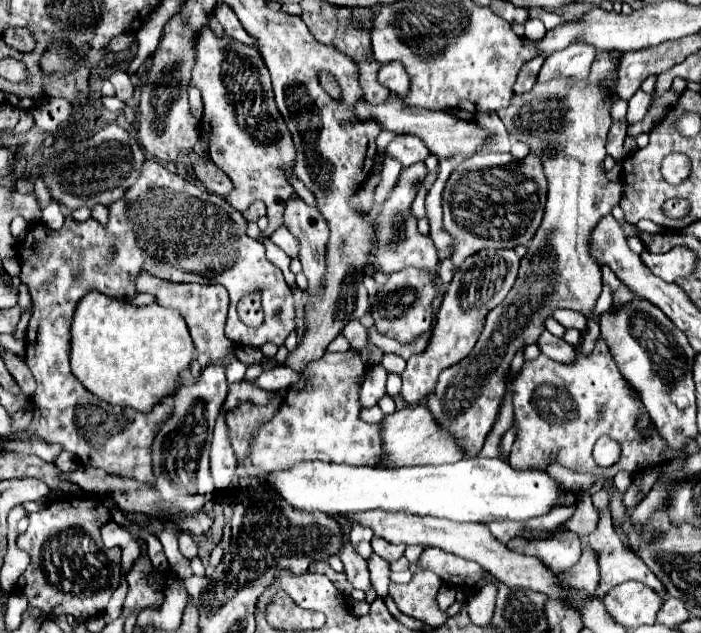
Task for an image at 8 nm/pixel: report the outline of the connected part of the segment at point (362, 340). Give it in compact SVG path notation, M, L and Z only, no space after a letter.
M358 320L348 322L348 324L344 326L342 334L350 340L350 346L354 346L354 348L358 348L358 350L362 350L364 346L370 344L370 340L368 340L368 328L364 328Z

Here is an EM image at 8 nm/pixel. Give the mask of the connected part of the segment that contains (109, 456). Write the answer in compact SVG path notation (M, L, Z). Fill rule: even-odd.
M146 158L146 162L142 164L142 174L134 182L134 186L130 186L130 190L126 190L126 194L118 202L110 204L108 222L104 226L94 218L86 222L74 222L68 216L60 230L48 228L48 232L38 240L28 232L26 238L18 244L18 256L22 262L22 282L28 286L30 296L34 300L34 312L26 330L26 366L30 368L38 388L34 392L34 404L32 404L34 418L24 432L16 434L16 438L40 436L46 442L62 444L64 450L76 454L84 466L96 466L106 470L108 474L150 482L152 480L150 440L154 438L154 432L158 432L158 426L162 426L162 422L166 422L166 418L172 414L172 396L164 398L146 414L136 410L112 408L100 398L92 396L70 372L68 352L70 352L70 320L74 308L78 304L78 298L82 298L82 294L92 290L100 290L108 296L122 298L126 290L134 286L136 274L144 268L146 272L150 270L150 274L170 282L222 284L230 294L226 336L238 346L262 348L266 342L282 346L286 336L296 328L292 290L286 284L280 268L276 268L272 262L266 260L264 246L258 240L250 238L246 234L246 228L248 220L238 210L234 210L224 198L210 194L208 190L188 182L186 178L172 174L162 164ZM112 244L118 248L118 256L114 258L108 254L108 248ZM254 290L262 292L264 322L260 328L248 328L246 324L240 322L236 314L238 300Z

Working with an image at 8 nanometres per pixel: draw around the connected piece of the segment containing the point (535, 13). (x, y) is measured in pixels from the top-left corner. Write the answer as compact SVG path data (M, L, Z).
M528 10L528 18L542 18L546 28L554 28L554 26L564 22L560 16L552 14L552 12L546 12L546 10Z

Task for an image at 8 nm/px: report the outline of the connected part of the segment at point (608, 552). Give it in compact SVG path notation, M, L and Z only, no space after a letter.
M598 490L596 494L592 494L592 502L602 510L600 514L600 524L596 528L596 532L590 534L590 546L596 550L598 554L598 564L600 564L600 586L596 590L598 596L604 596L612 586L616 584L622 584L622 582L628 582L628 580L636 580L636 582L642 582L646 586L650 586L654 592L658 592L658 596L662 600L666 600L666 590L662 586L662 582L654 576L654 572L642 562L642 558L638 558L638 554L634 554L632 550L626 550L618 538L618 534L614 532L612 528L612 518L610 518L610 512L606 510L606 504L608 504L608 492L606 490Z

